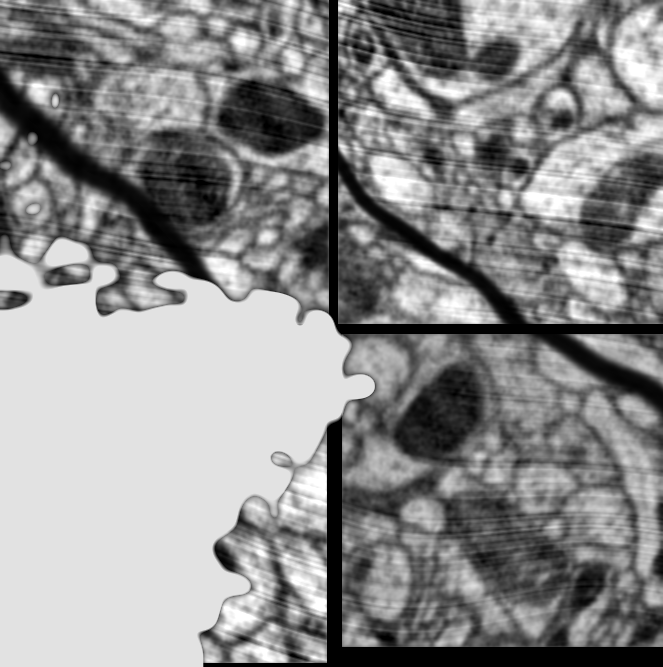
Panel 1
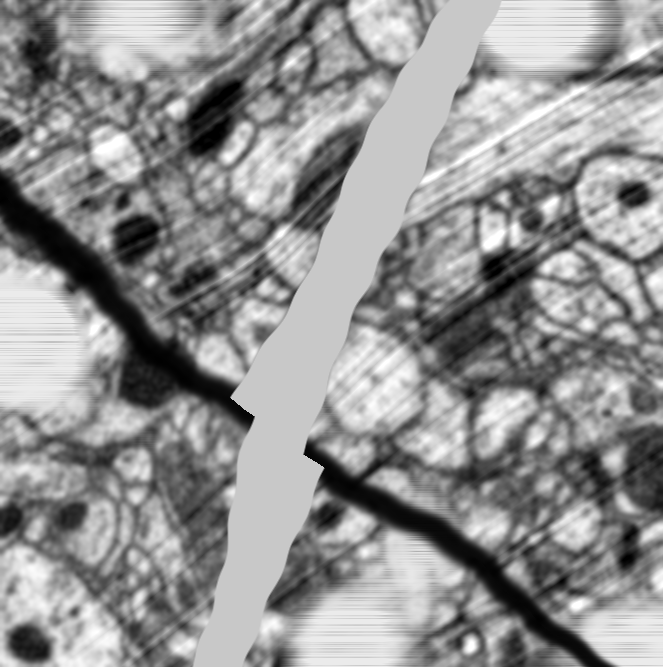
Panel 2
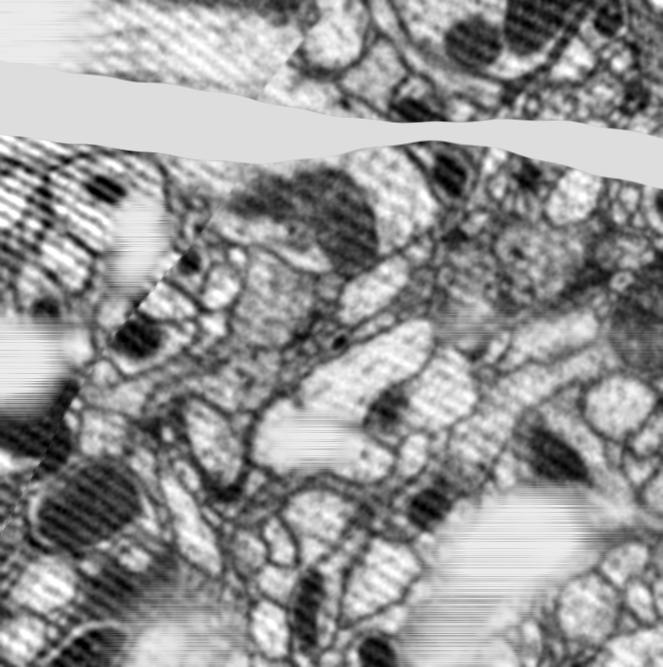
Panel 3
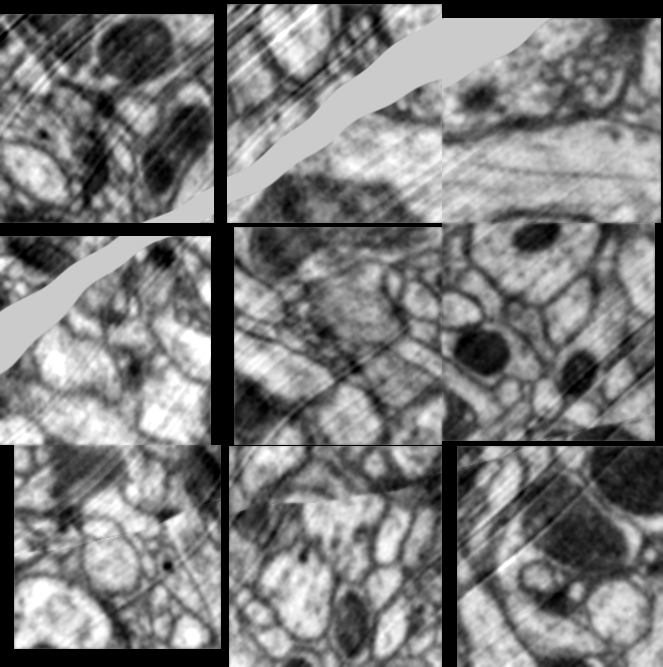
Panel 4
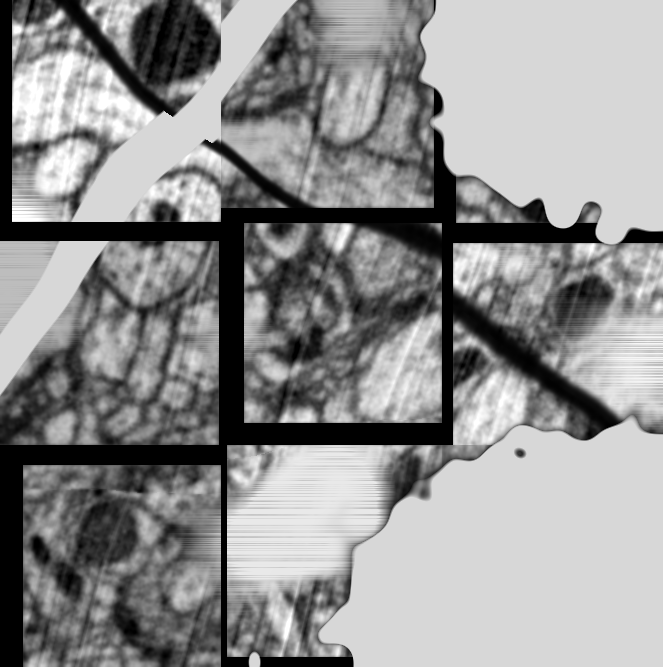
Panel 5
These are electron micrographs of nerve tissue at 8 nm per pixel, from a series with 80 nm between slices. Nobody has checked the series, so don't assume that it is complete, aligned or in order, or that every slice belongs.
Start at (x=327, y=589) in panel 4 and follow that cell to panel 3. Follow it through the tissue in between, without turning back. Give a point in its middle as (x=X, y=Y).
(x=381, y=577)

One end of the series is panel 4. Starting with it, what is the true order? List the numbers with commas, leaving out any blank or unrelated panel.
4, 3, 1, 2, 5

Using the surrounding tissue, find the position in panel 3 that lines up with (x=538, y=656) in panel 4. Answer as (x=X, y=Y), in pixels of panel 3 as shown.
(x=128, y=633)

